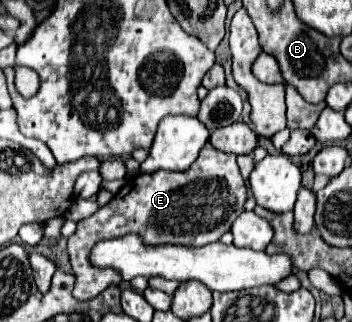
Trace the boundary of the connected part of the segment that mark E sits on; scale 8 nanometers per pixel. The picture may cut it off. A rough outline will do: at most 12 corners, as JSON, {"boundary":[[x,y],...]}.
{"boundary":[[208,144],[184,172],[128,180],[68,238],[74,298],[120,284],[96,242],[218,242],[242,214],[236,156]]}

